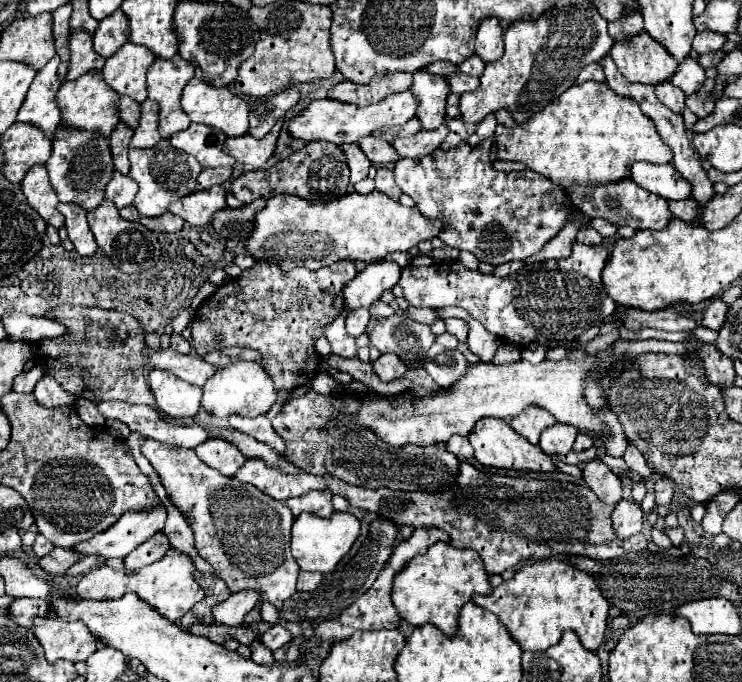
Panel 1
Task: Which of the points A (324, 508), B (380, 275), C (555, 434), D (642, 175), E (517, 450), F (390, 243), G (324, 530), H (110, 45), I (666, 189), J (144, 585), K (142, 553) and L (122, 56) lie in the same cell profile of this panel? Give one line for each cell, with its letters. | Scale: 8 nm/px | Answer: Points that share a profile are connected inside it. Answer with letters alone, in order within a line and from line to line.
A
B
C
D I
E
F
G
H
J
K
L

